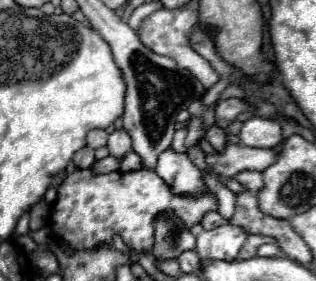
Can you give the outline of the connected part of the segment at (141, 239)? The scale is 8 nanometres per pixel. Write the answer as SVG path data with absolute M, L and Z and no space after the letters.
M88 167L72 171L58 187L58 199L50 211L50 227L54 235L68 243L72 249L88 251L106 247L112 243L114 235L120 235L132 251L150 253L154 247L154 219L160 215L160 211L172 211L178 219L184 221L188 229L192 229L206 213L216 209L218 199L214 191L206 189L206 193L200 197L176 195L152 169L96 175L92 167Z

